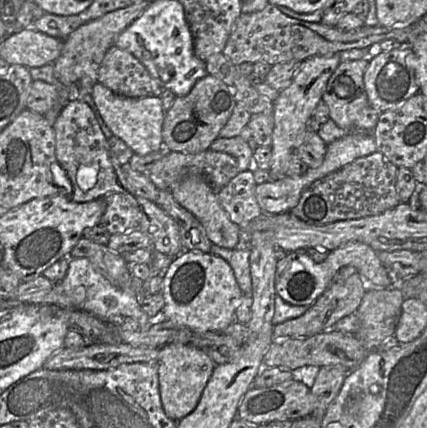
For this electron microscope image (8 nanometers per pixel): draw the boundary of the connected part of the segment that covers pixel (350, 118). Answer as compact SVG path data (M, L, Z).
M364 58L341 61L329 78L321 98L321 101L329 108L329 119L347 132L353 130L372 131L381 114L370 105L365 91L363 76L368 64L369 60Z

